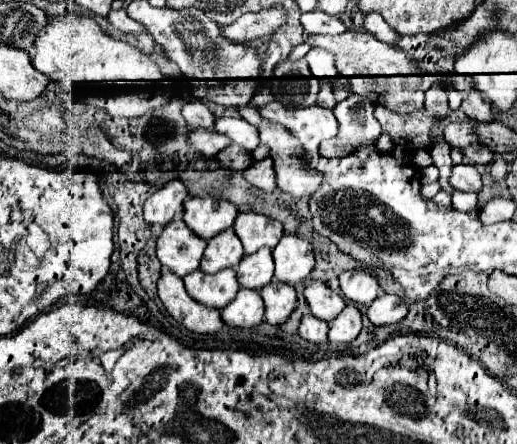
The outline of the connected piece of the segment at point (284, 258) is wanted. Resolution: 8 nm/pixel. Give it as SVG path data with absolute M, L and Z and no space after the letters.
M285 234L273 250L275 278L289 286L301 284L315 268L315 256L309 242Z

